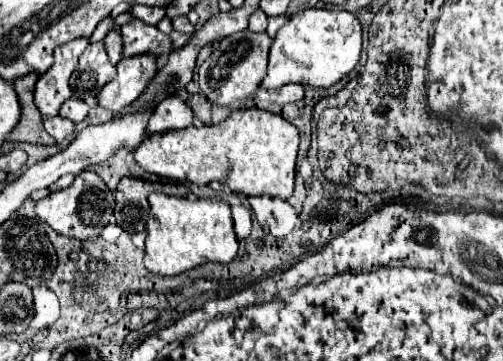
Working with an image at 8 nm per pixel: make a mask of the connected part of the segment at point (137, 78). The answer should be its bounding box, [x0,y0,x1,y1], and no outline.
[98,55,156,115]

